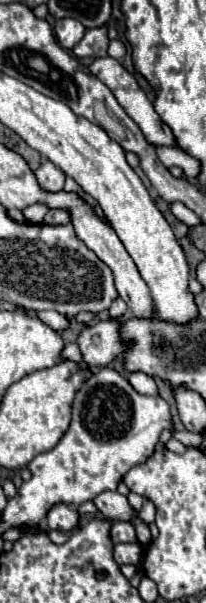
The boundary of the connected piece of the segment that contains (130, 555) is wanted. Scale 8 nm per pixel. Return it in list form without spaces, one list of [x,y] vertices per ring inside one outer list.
[[[120,543],[114,547],[114,561],[118,565],[124,565],[124,563],[138,563],[140,559],[140,545],[138,543]]]

